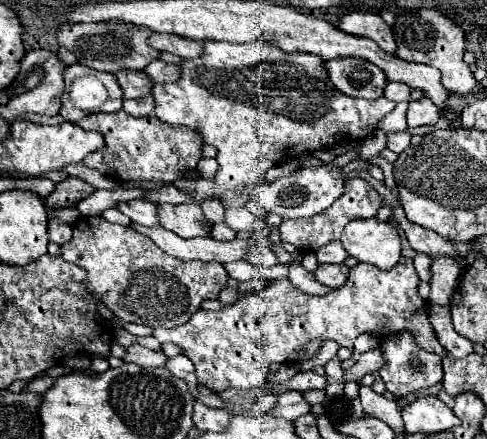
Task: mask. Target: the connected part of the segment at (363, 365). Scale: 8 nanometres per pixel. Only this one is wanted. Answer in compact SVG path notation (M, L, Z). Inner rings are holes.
M379 347L371 349L367 353L361 353L359 361L345 373L345 381L357 381L357 379L364 377L365 373L379 371L381 365L383 365L383 353Z

